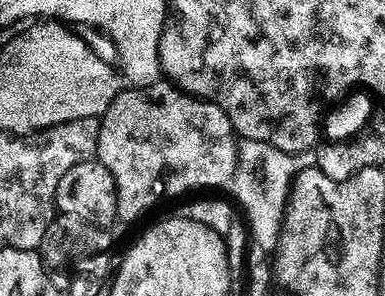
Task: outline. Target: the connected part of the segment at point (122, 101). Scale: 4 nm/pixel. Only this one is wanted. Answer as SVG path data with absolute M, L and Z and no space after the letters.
M167 80L137 85L134 90L119 91L111 104L104 107L96 145L96 158L114 176L118 208L116 217L122 223L132 222L167 194L200 192L203 186L224 186L236 177L238 135L230 124L228 113L218 104L196 98Z

